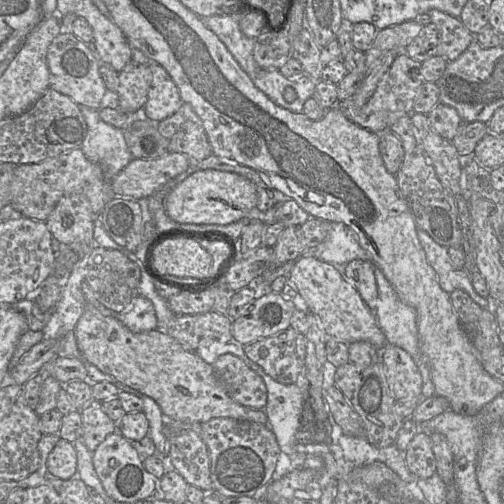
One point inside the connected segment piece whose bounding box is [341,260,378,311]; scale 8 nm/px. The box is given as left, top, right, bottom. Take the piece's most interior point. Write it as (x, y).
(360, 273)

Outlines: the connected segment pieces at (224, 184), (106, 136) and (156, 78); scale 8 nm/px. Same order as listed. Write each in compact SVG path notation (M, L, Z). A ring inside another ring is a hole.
M206 169L192 173L171 190L165 211L180 224L228 225L242 219L256 205L257 191L250 180L233 172Z
M79 107L87 125L87 134L80 149L90 162L100 167L105 181L111 183L133 159L126 145L123 130L105 123L98 110Z
M151 63L149 68L151 84L140 114L146 120L158 123L176 113L183 102L177 86L165 69L157 63Z

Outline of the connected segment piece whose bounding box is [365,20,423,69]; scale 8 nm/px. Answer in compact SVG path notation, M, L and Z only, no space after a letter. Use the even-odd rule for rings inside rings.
M413 20L378 30L372 45L365 51L366 69L388 51L405 52L407 45L422 33L423 25Z

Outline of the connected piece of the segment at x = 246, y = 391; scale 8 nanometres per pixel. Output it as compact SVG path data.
M233 354L221 355L212 367L234 401L249 408L264 409L267 403L266 385L239 357Z

